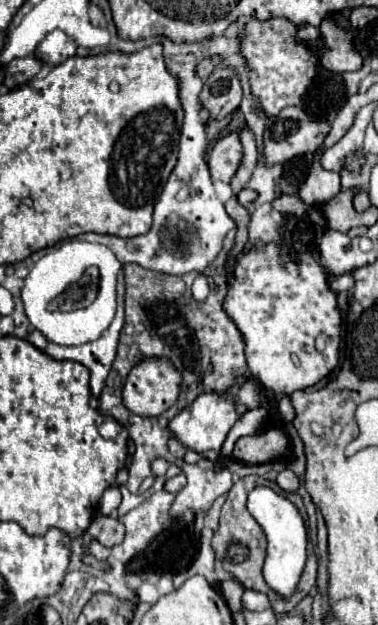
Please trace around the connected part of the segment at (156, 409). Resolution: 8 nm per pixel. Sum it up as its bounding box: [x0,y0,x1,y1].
[123,359,181,417]

